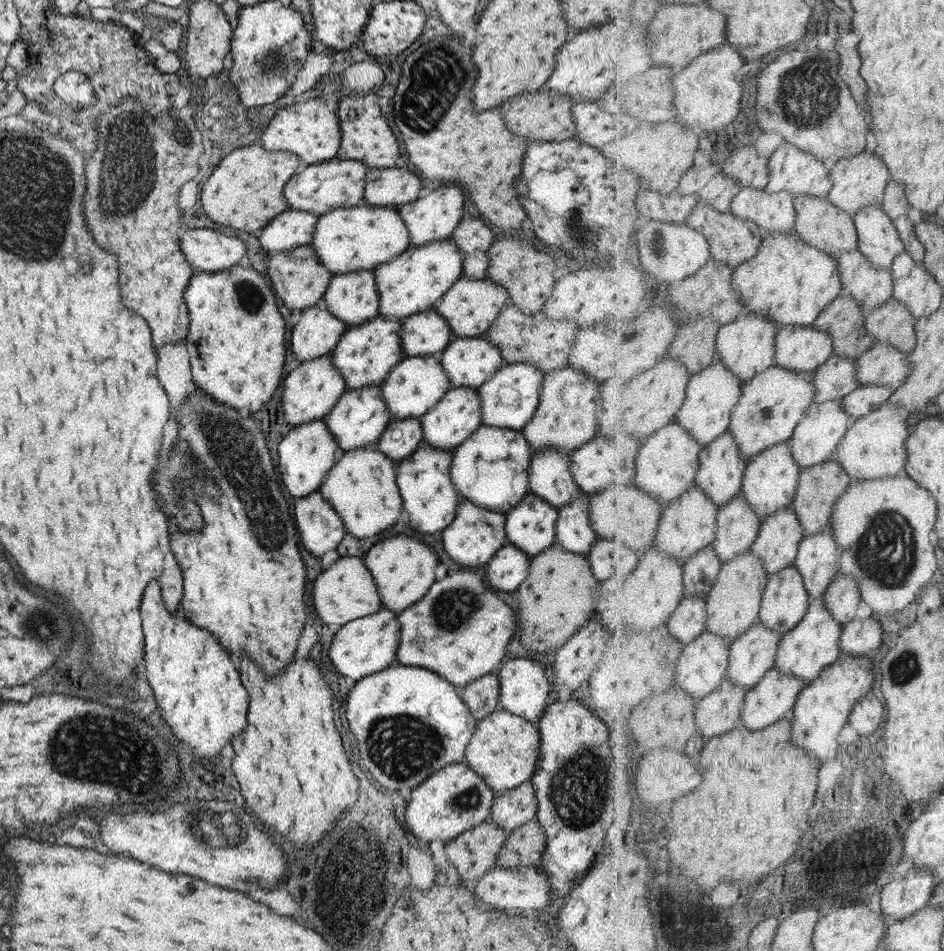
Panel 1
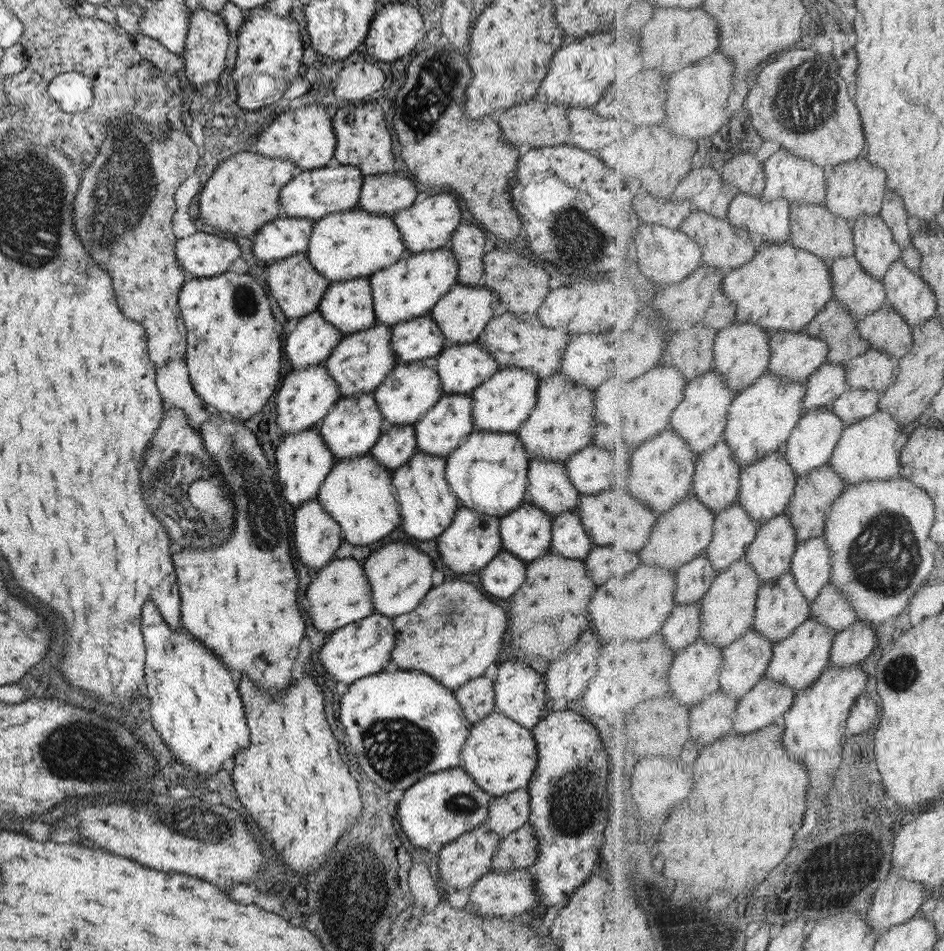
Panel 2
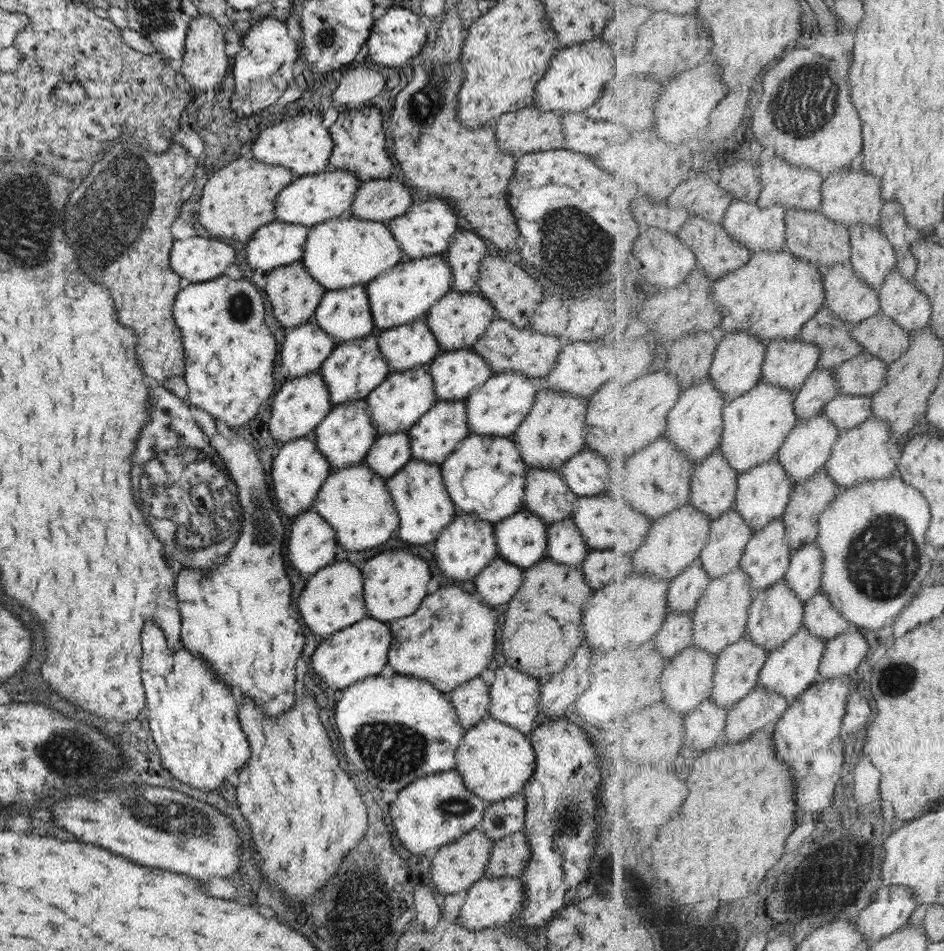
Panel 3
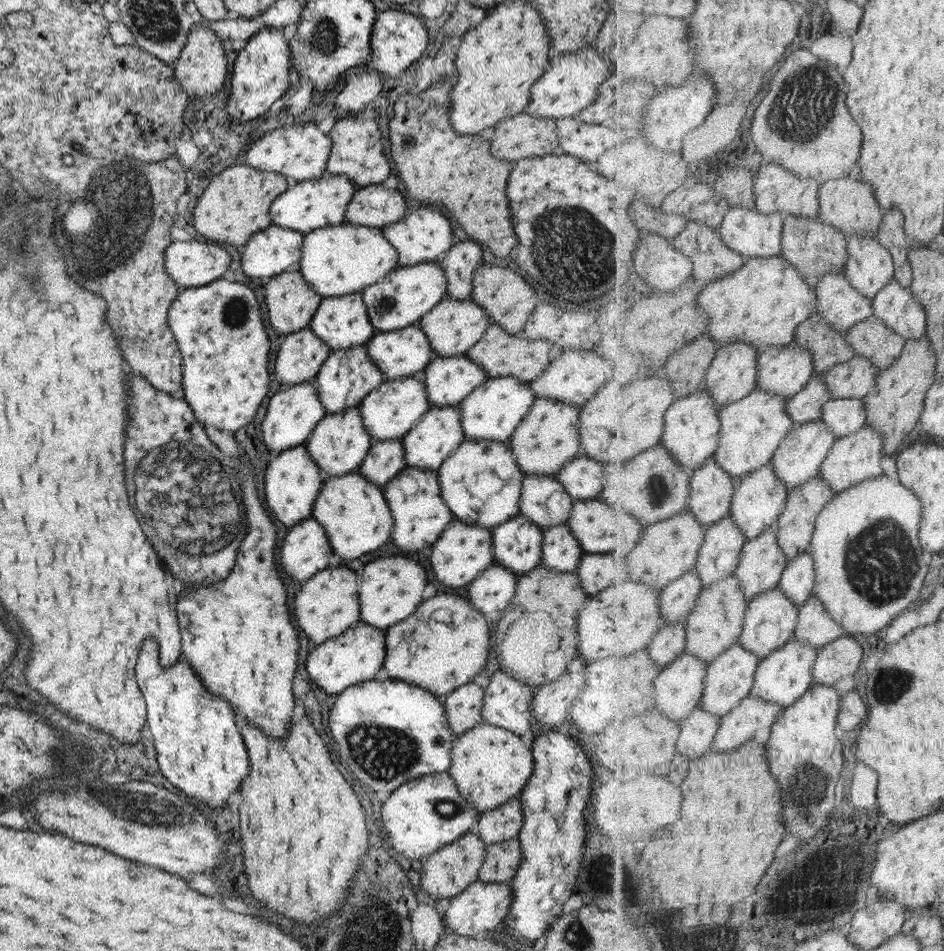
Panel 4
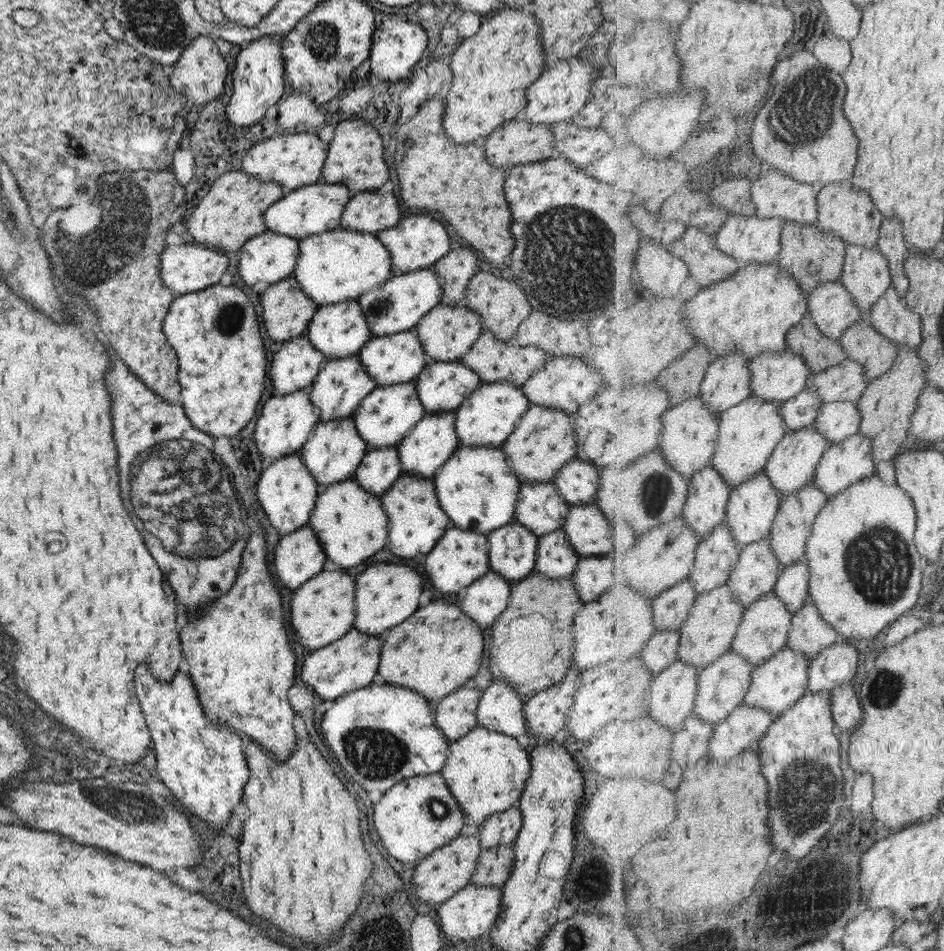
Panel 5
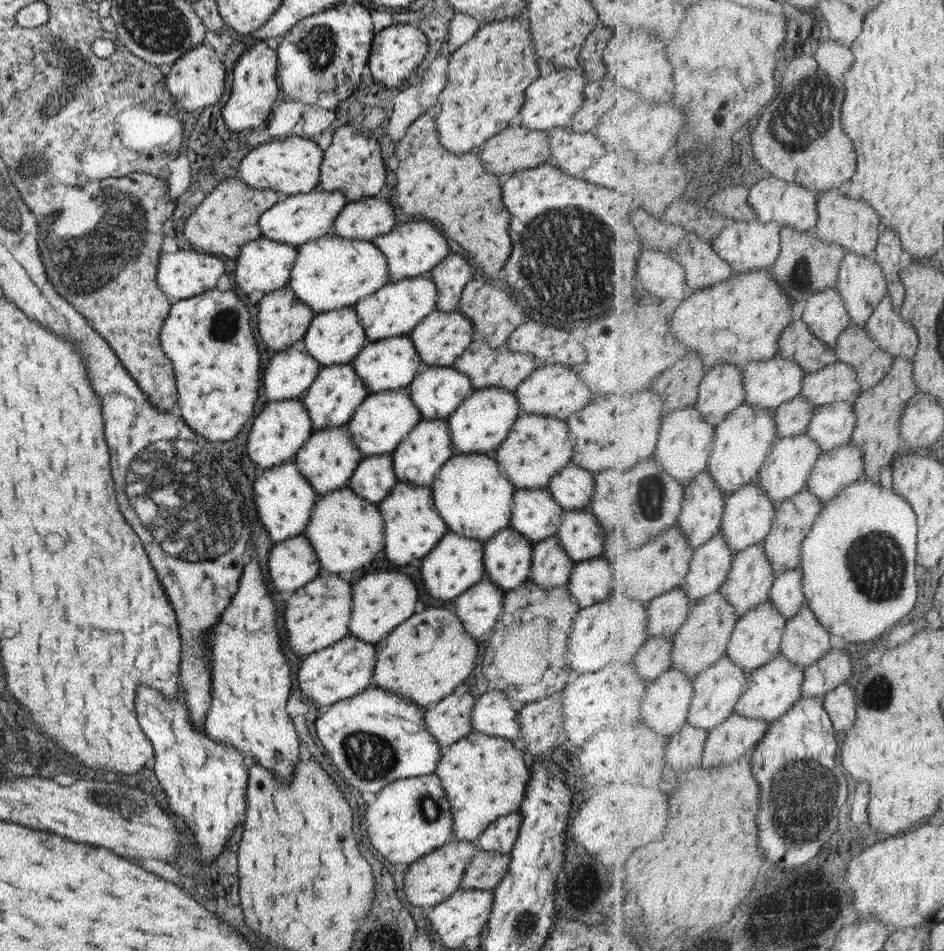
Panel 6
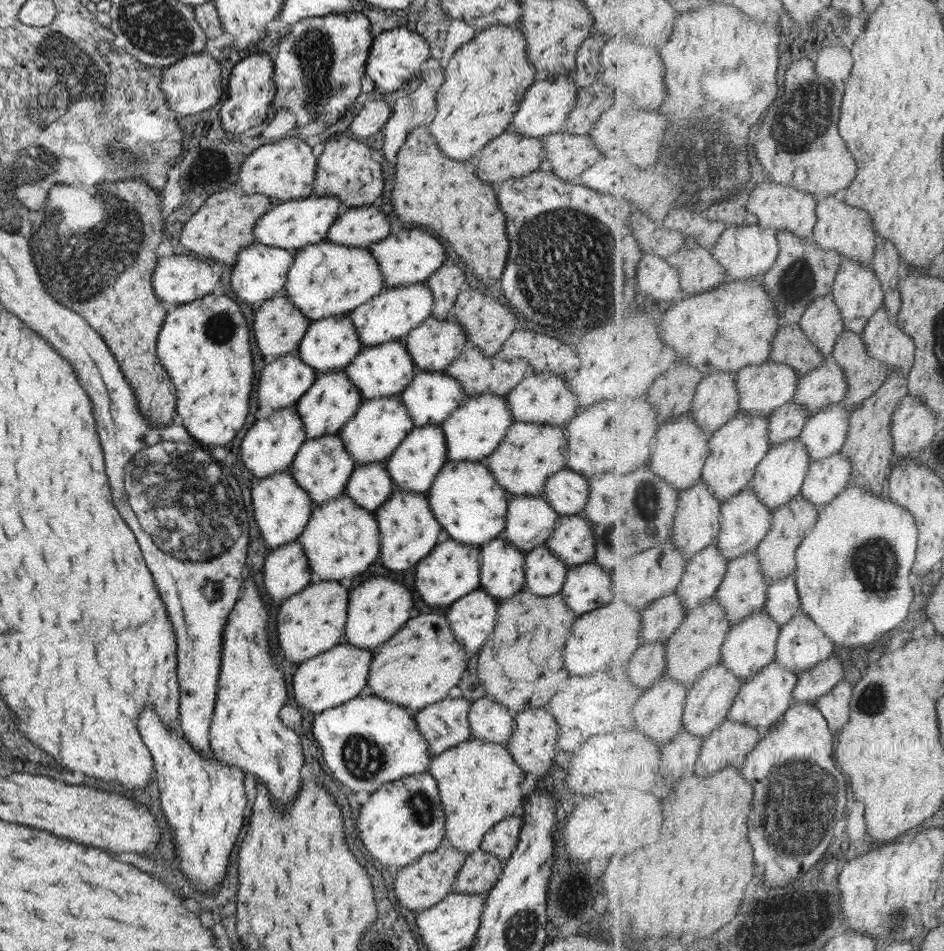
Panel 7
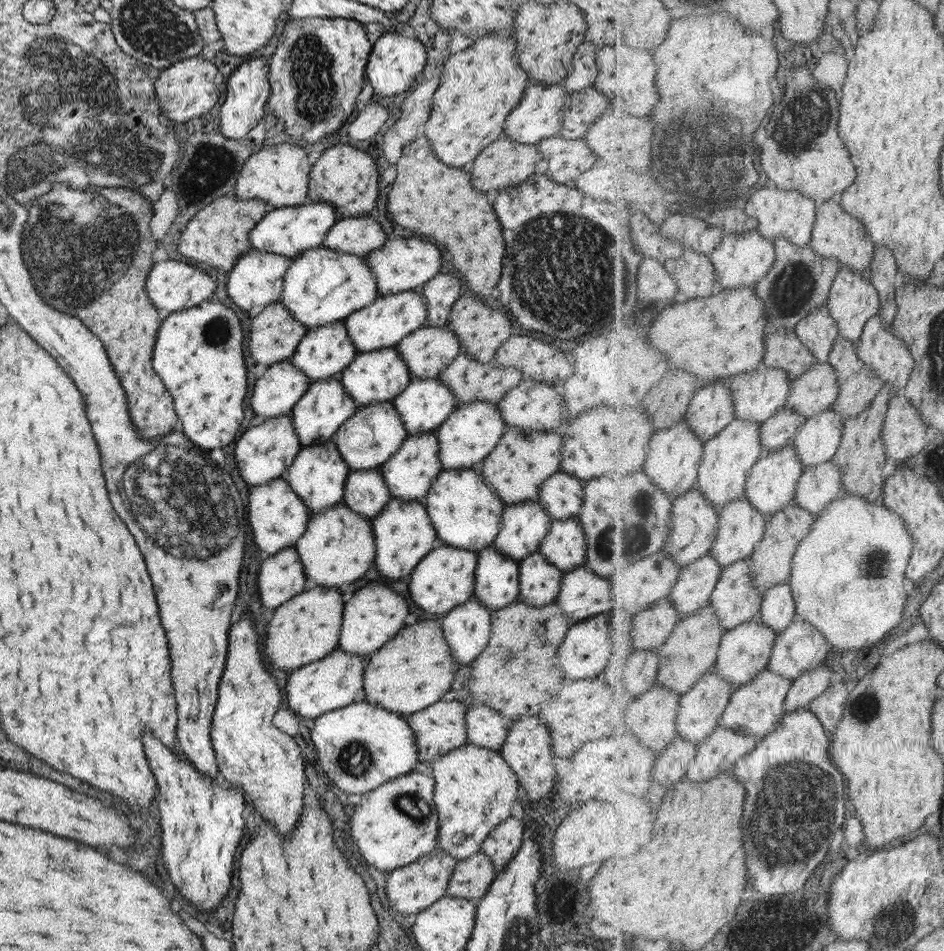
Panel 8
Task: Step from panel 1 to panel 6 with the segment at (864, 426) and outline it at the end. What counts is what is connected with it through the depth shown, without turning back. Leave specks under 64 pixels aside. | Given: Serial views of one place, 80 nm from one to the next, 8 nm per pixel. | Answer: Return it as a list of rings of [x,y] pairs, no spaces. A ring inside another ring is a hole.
[[[851,442],[842,444],[840,447],[831,449],[825,452],[825,454],[820,455],[810,476],[807,489],[811,493],[815,493],[822,500],[822,504],[825,505],[830,500],[835,499],[850,484],[862,480],[865,476],[865,467],[862,448]]]

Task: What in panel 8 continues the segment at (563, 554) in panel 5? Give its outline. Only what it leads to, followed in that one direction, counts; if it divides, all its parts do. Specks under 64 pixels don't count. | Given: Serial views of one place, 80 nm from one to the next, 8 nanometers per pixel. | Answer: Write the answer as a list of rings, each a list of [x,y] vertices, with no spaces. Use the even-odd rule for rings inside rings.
[[[539,551],[518,562],[518,594],[526,605],[538,607],[555,600],[562,572],[548,563]]]

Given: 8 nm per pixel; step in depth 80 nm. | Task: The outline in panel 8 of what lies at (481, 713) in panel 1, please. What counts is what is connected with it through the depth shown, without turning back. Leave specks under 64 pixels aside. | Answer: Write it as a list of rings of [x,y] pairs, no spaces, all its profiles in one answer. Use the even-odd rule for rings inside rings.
[[[451,700],[451,702],[435,702],[428,707],[406,716],[405,722],[413,731],[416,742],[418,762],[428,762],[447,754],[451,750],[466,743],[466,726],[464,713],[467,710],[463,704]]]

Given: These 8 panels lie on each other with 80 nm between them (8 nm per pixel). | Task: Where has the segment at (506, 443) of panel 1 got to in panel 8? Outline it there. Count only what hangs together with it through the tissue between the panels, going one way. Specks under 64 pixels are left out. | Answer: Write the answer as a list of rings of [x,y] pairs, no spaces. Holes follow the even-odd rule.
[[[470,468],[441,470],[421,503],[443,545],[478,552],[491,546],[502,519],[504,504],[495,495],[483,477]]]

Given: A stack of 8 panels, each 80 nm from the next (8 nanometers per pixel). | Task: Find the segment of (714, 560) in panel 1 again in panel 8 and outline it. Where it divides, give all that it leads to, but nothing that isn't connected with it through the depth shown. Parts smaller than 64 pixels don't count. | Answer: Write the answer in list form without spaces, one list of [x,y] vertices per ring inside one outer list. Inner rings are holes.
[[[669,598],[658,600],[646,611],[637,613],[634,617],[632,637],[635,649],[657,649],[671,636],[674,628],[681,620],[680,612],[676,609],[675,603]]]

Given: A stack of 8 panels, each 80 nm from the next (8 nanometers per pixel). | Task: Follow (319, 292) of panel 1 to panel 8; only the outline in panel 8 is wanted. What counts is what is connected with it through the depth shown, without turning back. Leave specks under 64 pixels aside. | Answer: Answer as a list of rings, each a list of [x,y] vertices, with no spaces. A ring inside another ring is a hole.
[[[279,300],[273,301],[251,316],[247,352],[255,364],[265,364],[268,367],[274,362],[291,358],[305,331],[306,328],[290,315],[283,303]]]

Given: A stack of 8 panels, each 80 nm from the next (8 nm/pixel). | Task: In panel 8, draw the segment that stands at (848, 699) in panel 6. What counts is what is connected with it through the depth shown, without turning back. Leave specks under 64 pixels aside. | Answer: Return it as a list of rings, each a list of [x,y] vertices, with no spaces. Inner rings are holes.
[[[836,678],[832,686],[808,706],[808,709],[821,720],[823,728],[830,734],[833,734],[843,721],[843,712],[851,689],[850,685]]]

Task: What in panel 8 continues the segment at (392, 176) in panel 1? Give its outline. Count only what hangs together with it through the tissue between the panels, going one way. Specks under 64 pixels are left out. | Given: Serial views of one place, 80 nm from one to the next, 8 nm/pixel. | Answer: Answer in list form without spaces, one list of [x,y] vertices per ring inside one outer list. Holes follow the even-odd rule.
[[[373,217],[338,218],[323,238],[322,247],[360,257],[379,250],[387,237]]]

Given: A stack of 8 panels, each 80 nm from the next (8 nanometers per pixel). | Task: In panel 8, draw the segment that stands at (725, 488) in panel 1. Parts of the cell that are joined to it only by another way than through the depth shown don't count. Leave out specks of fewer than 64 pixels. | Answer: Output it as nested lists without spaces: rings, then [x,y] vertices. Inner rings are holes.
[[[697,488],[675,498],[672,510],[672,530],[663,549],[665,549],[681,567],[687,566],[713,548],[720,534],[720,513],[717,506]]]

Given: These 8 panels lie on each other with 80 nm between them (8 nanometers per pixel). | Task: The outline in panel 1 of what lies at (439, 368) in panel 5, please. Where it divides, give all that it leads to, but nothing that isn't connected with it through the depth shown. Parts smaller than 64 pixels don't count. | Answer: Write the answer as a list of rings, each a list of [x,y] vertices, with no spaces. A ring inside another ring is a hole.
[[[482,336],[453,338],[438,357],[449,387],[455,388],[477,388],[504,363],[497,348]]]

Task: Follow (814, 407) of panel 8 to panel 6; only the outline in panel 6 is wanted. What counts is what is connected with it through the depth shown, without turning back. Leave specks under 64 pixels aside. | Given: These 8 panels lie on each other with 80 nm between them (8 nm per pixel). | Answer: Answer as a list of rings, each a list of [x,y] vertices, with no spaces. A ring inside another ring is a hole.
[[[838,360],[820,371],[807,373],[801,395],[819,408],[829,403],[854,400],[859,394],[856,368]]]

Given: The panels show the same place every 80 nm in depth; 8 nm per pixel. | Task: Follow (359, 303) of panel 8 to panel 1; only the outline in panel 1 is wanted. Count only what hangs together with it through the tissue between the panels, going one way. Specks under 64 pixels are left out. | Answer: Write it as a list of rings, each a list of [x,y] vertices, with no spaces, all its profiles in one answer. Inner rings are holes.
[[[362,200],[356,206],[337,208],[318,216],[310,246],[317,258],[324,264],[323,268],[332,276],[339,276],[339,274],[347,274],[347,272],[373,271],[378,264],[390,261],[409,247],[409,234],[399,220],[396,208],[375,208],[365,204]]]

